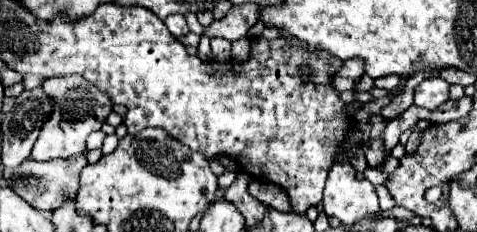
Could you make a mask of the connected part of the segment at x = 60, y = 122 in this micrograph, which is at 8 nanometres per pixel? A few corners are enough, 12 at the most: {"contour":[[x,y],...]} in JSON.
{"contour":[[45,78],[53,110],[31,158],[85,152],[113,104],[79,78]]}

